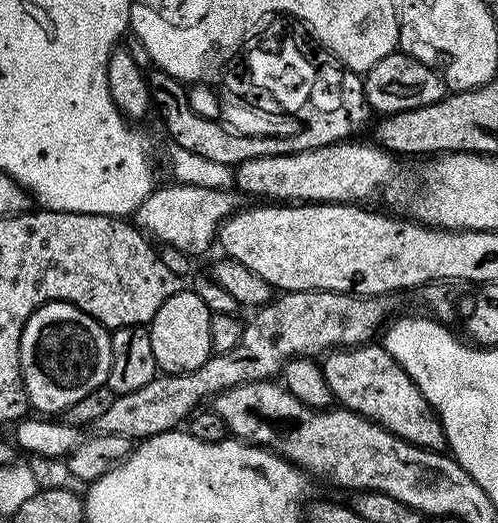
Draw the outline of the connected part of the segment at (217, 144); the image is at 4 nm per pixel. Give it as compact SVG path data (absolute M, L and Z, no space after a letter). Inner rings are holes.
M163 72L153 73L150 78L150 98L160 109L160 118L164 121L164 130L177 143L179 149L190 152L201 163L213 162L216 166L241 166L246 160L254 160L258 156L278 156L279 154L296 154L300 150L314 148L314 136L307 128L297 129L295 134L284 137L269 137L242 135L223 130L217 119L203 118L191 111L188 103L188 90L185 83L171 78ZM228 133L228 134L227 134Z

